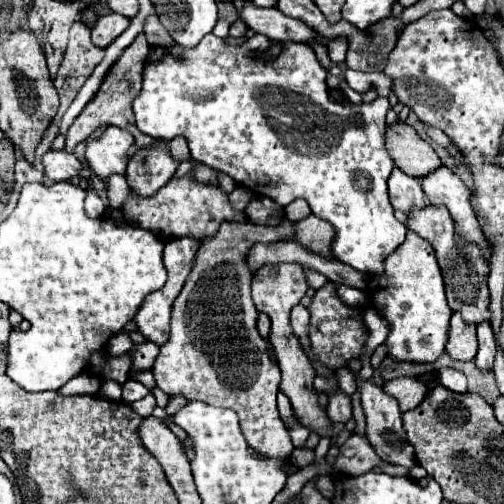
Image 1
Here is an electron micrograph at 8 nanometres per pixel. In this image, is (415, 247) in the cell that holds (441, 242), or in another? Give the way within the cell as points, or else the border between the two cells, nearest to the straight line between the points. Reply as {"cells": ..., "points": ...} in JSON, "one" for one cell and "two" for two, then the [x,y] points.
{"cells":"two","points":[[407,230],[419,234],[434,248],[436,260],[444,279],[448,306],[450,306],[453,312]]}

